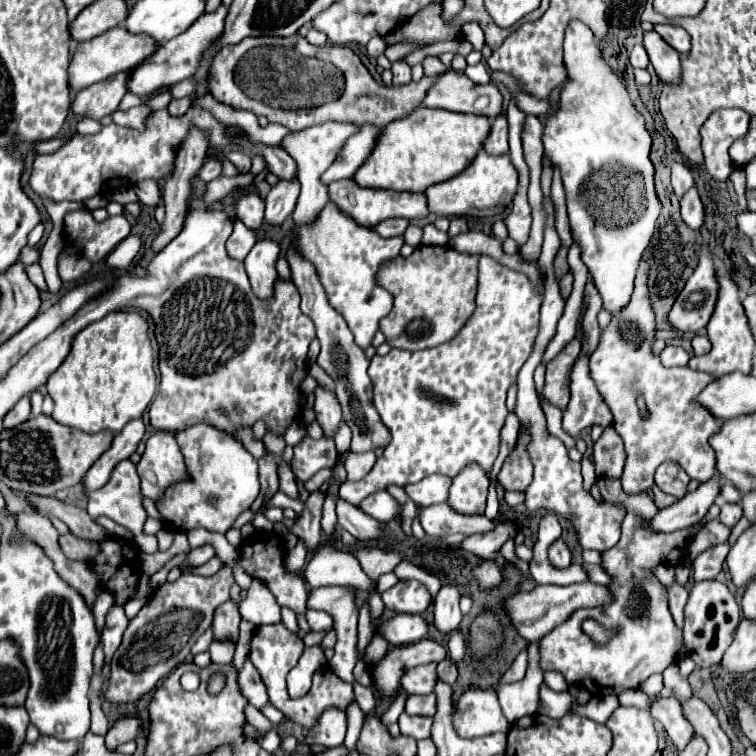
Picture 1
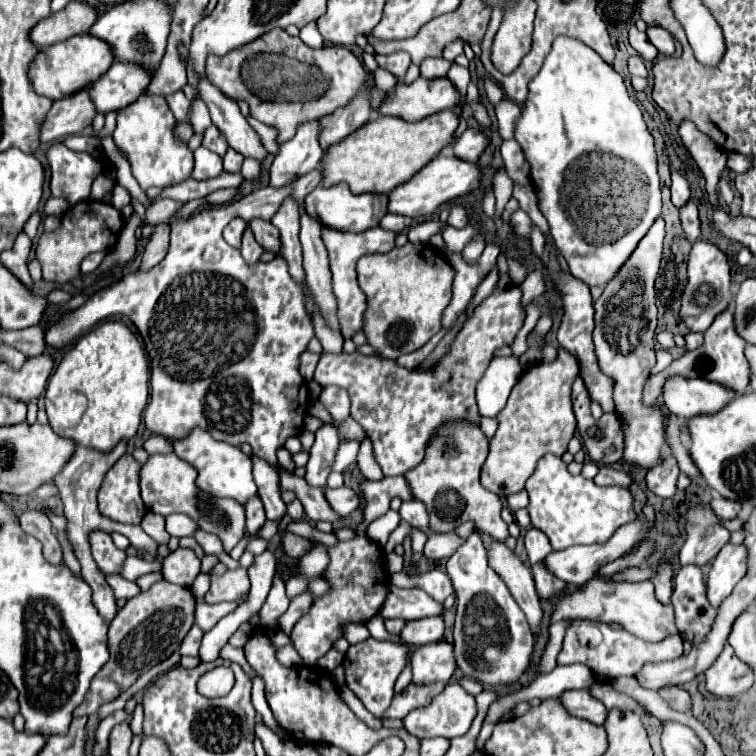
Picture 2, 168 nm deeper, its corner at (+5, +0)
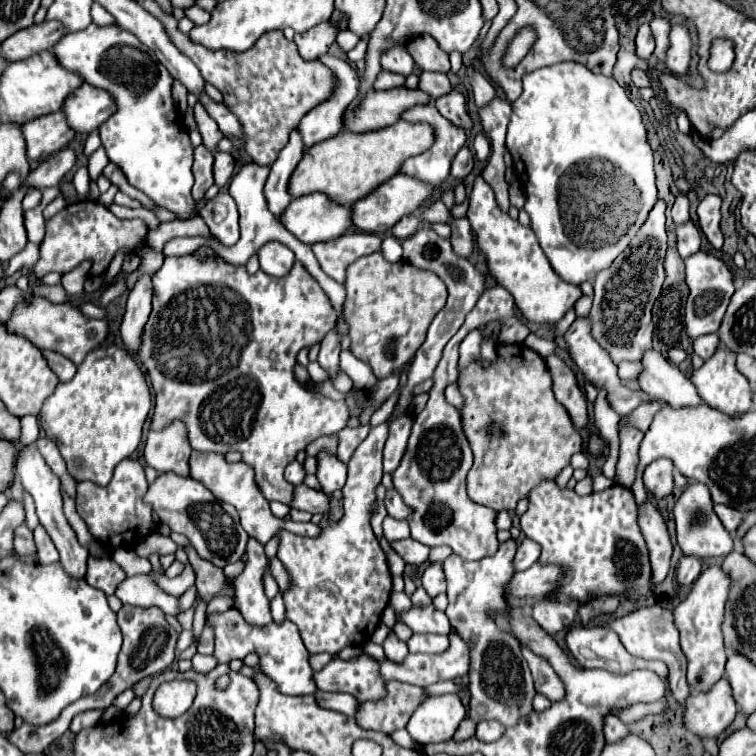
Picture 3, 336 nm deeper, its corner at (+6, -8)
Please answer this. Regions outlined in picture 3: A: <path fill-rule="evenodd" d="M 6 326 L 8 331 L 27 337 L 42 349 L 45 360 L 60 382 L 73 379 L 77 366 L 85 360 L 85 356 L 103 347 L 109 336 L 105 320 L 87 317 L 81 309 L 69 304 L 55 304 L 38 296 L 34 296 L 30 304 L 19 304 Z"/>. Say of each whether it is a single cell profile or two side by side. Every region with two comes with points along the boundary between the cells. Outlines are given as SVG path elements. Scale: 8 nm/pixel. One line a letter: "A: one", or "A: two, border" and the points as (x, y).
A: two, border (42, 350), (48, 349), (59, 352), (76, 366)

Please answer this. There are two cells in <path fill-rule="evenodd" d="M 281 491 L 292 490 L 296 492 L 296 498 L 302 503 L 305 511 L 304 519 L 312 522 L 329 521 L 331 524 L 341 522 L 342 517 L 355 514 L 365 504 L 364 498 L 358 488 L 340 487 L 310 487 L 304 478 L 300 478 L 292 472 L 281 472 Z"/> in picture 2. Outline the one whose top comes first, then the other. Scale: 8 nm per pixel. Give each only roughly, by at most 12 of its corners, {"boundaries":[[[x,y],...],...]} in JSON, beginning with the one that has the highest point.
{"boundaries":[[[281,472],[281,491],[292,490],[302,503],[304,519],[341,522],[323,488]],[[323,487],[326,499],[341,517],[365,504],[358,488]]]}

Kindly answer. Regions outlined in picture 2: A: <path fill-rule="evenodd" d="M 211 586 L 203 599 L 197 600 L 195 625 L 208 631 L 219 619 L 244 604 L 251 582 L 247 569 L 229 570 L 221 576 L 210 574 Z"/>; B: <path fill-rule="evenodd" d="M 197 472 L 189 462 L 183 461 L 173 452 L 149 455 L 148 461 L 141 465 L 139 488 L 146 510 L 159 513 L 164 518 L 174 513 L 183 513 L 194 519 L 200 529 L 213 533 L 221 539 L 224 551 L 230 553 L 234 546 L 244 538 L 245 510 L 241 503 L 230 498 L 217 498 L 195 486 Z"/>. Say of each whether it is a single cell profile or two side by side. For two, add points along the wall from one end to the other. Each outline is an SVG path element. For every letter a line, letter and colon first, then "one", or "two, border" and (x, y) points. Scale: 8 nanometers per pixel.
A: two, border (245, 596), (241, 595), (234, 600), (214, 604), (205, 602), (203, 599)
B: one

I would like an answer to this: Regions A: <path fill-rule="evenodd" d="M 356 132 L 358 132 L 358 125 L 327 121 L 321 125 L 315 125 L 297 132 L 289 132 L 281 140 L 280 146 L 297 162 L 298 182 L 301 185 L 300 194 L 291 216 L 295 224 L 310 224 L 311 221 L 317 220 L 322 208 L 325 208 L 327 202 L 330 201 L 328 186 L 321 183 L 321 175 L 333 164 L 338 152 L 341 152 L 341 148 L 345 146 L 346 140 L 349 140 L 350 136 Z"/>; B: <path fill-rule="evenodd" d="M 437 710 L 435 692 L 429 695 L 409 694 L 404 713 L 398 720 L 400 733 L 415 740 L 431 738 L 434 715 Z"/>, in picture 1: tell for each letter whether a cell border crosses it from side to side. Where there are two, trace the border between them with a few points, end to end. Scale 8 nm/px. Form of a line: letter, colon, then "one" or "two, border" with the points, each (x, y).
A: one
B: two, border (404, 712), (409, 715), (433, 716)

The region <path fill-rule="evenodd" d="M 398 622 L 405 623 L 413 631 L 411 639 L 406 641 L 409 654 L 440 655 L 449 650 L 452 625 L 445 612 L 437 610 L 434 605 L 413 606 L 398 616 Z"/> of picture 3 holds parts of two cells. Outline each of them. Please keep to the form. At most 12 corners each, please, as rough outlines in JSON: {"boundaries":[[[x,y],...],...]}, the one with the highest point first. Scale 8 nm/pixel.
{"boundaries":[[[434,605],[398,616],[413,634],[450,637],[452,625]],[[413,634],[406,641],[409,654],[440,655],[449,650],[451,637]]]}

